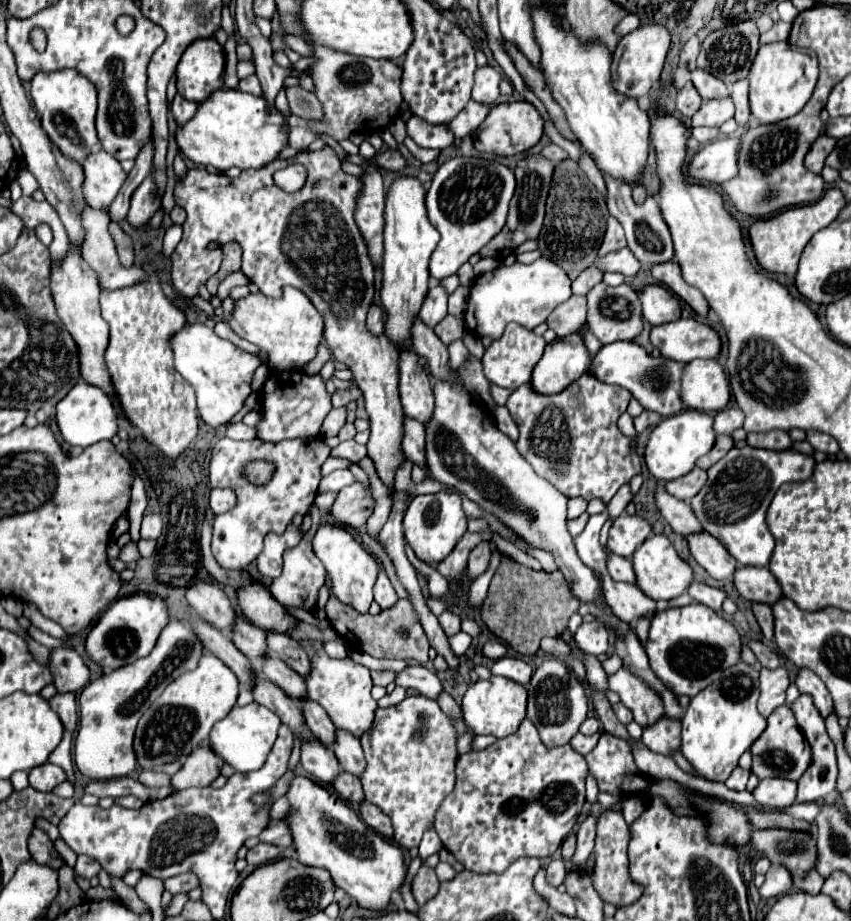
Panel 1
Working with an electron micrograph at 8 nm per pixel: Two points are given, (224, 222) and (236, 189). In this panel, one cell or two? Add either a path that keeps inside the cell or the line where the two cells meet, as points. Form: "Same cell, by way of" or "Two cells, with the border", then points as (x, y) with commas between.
Same cell, by way of (226, 204)

